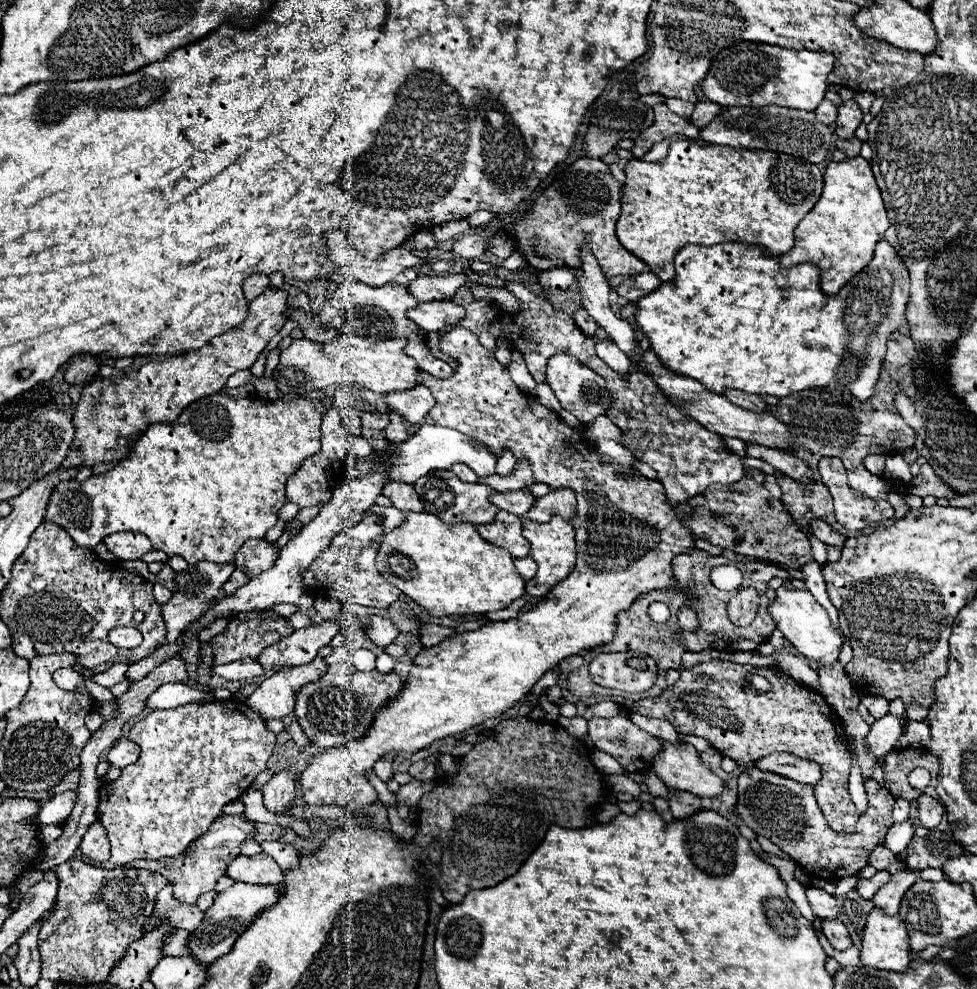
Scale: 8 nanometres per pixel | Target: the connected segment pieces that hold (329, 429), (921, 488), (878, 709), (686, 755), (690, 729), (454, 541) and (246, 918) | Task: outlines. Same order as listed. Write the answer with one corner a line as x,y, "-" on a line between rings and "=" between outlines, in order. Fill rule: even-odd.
329,407
327,413
323,415
323,425
321,425
321,451
309,457
303,467
287,481
287,501
297,503
299,507
311,507
311,505
325,505
331,499
333,489
343,483
345,479
345,469
347,469
347,457
349,457
349,443
351,435
343,429
341,425
341,411
335,407
=
923,465
921,475
911,481
911,493
921,497
933,495
933,497
947,497
947,499
959,495
955,489
949,489
949,485
945,485
945,481
941,481
941,477
937,477
929,465
=
861,695
861,703
869,709
875,719
881,719
885,713
889,713
889,701
879,695
=
663,741
663,751
655,757
651,771
657,773
671,791
687,791
701,799
723,793
723,781
701,763
695,747
687,743
671,745
=
721,661
705,663
693,669
681,669
677,687
667,687
661,695
653,699
621,699
619,705
629,709
631,713
665,719
681,735
703,737
721,755
737,761
739,765
755,763
759,757
771,753
793,753
801,759
815,761
821,769
821,779
815,785
815,799
821,805
827,825
839,833
855,831
859,813
847,793
851,757
847,749
847,737
841,729
841,719
837,717
837,713
833,713
829,705
825,705
821,693
801,687
779,669
759,669
753,665
735,665
-
749,669
753,675
763,675
765,679
769,679
773,689
769,693
757,689
743,689
-
699,689
707,689
707,699
705,691
=
407,513
407,521
385,535
377,569
431,617
485,615
509,607
525,593
525,579
517,573
509,551
481,539
473,523
445,525
433,513
=
235,883
227,891
217,893
213,905
205,911
205,921
201,921
201,925
193,933
189,933
187,947
189,947
191,955
197,957
197,961
203,961
203,965
211,965
215,959
229,953
233,943
237,941
237,937
247,929
249,921
253,921
257,917
257,913
261,913
261,909
273,905
279,899
277,889
279,889
279,885
275,887
275,885

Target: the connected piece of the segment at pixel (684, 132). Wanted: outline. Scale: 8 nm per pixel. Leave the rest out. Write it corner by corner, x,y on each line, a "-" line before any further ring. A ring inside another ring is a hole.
657,105
655,107
655,123
645,129
645,133
641,133
641,137
635,139
635,147
631,149
633,157
641,159
645,153
651,151
651,147
667,137
673,135
681,135
687,139
699,139
699,127
695,127
689,119
679,117
677,113
673,113
667,105

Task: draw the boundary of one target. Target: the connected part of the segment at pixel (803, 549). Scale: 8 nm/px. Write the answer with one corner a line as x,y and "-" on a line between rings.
697,495
689,503
679,505
675,509
675,513
683,519
685,525
689,525
689,529
697,537
701,537
721,549
729,549
729,551
749,557
749,559
787,565
789,569
801,569
803,565
813,561
813,551
811,551
811,543
809,543
807,535
795,525
793,517
789,517
789,511
783,509
783,503
779,499
767,497
765,507
761,507
761,509
757,507
757,515
749,513
747,519
735,517
735,515
720,515
716,519
713,517
713,513
707,513
707,511
709,509
703,505
703,495

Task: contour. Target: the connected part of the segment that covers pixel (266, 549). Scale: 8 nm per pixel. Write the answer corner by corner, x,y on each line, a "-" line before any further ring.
251,539
237,551
233,563
249,577
257,577
275,563
277,555
279,551
275,549
273,543
267,543
265,539

